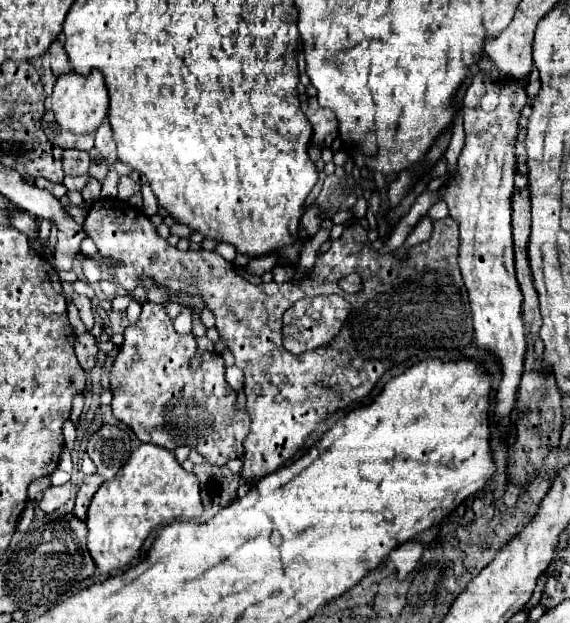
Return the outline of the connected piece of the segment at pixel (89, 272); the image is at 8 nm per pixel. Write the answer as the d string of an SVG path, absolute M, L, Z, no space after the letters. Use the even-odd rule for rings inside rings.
M84 256L84 260L82 260L82 272L84 272L88 282L98 282L102 278L100 266L92 258L88 258L88 256Z

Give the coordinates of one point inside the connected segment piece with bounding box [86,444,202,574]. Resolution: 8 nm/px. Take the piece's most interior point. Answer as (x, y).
(152, 489)

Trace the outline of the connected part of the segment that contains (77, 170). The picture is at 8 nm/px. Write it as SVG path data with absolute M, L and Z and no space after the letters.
M66 150L64 152L64 172L70 176L84 176L88 174L90 166L90 156L88 152L80 150Z

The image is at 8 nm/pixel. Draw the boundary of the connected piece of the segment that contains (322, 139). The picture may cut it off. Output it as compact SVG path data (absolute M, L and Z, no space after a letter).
M312 102L310 108L306 110L306 118L314 128L312 142L318 146L330 146L338 138L338 122L330 116L334 114L326 108L320 108L316 102Z

